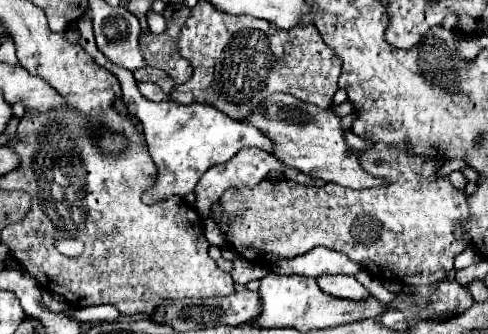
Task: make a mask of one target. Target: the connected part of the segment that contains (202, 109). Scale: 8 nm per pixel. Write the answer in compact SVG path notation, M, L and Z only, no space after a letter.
M85 16L78 20L77 27L80 31L79 43L82 48L99 67L107 69L109 73L113 73L117 77L117 81L121 83L121 89L123 89L123 103L125 103L127 111L133 117L137 117L143 125L147 149L157 165L155 185L151 189L147 189L141 197L147 205L153 205L157 201L165 201L173 195L183 197L183 195L191 193L207 169L211 169L213 165L227 163L243 147L267 149L267 145L271 145L271 141L267 141L267 137L263 137L255 127L247 125L245 121L235 121L235 119L227 117L225 113L221 113L213 105L207 105L207 103L173 105L173 101L169 101L169 99L161 101L161 103L147 101L139 93L137 83L131 77L131 71L113 65L111 61L107 61L101 55L96 46L90 17Z

